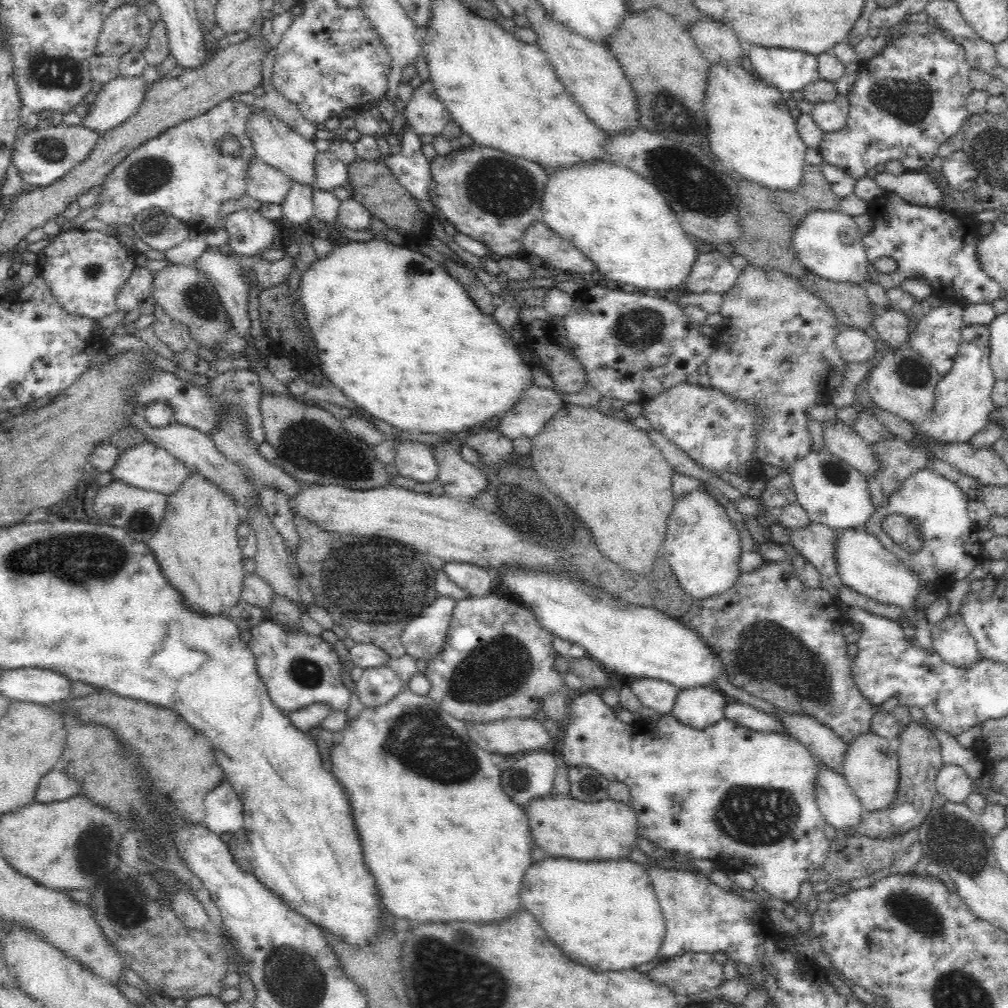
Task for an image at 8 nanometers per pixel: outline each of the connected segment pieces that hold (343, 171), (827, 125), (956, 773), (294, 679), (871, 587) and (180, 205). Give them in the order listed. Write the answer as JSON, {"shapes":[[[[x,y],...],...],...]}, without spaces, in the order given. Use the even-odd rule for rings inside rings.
{"shapes":[[[[332,151],[317,152],[315,156],[315,184],[317,188],[331,191],[348,179],[348,167]]],[[[839,93],[834,100],[816,103],[810,115],[825,133],[836,132],[846,124],[849,106],[849,95]]],[[[948,764],[938,770],[937,793],[946,801],[962,804],[973,791],[973,781],[960,766]]],[[[263,618],[251,631],[250,641],[247,645],[256,657],[256,668],[266,685],[272,702],[285,714],[303,709],[309,704],[321,702],[331,706],[332,710],[346,712],[349,707],[351,686],[342,683],[340,676],[340,658],[336,655],[333,646],[326,643],[322,637],[308,634],[305,630],[286,631],[286,628]]],[[[863,528],[838,530],[836,544],[837,573],[848,588],[862,593],[862,596],[878,603],[894,605],[906,610],[915,604],[920,586],[917,574],[914,574],[896,555],[890,553],[878,541],[878,538]]],[[[230,98],[215,104],[210,110],[194,118],[183,120],[176,126],[166,129],[158,136],[138,145],[120,164],[117,164],[104,179],[100,189],[100,202],[95,218],[110,225],[129,225],[139,212],[147,208],[165,209],[170,215],[186,223],[190,229],[198,232],[215,231],[225,228],[227,216],[221,215],[221,206],[228,200],[236,200],[247,195],[246,175],[249,164],[255,161],[257,154],[247,132],[247,122],[252,113],[258,110],[245,101]],[[224,134],[231,134],[240,143],[241,151],[237,157],[220,155],[216,140]]]]}

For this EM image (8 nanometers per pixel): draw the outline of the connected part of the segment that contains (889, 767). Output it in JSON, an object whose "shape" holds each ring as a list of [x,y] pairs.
{"shape":[[[866,733],[852,741],[846,749],[846,760],[841,774],[846,778],[853,794],[859,798],[866,812],[889,810],[898,794],[900,766],[898,752],[890,748],[890,742],[878,734]]]}

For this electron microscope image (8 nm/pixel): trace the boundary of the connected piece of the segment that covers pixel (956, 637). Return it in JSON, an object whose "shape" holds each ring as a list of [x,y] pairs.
{"shape":[[[960,613],[931,625],[931,640],[935,652],[950,666],[967,669],[982,659],[977,642],[960,620]]]}

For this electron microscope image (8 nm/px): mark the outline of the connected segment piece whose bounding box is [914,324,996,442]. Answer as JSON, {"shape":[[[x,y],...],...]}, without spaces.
{"shape":[[[965,324],[961,329],[961,342],[952,368],[937,384],[934,414],[925,421],[916,421],[917,432],[927,438],[941,442],[969,442],[970,438],[980,432],[989,422],[995,409],[992,391],[996,378],[989,363],[990,332],[986,324]]]}

